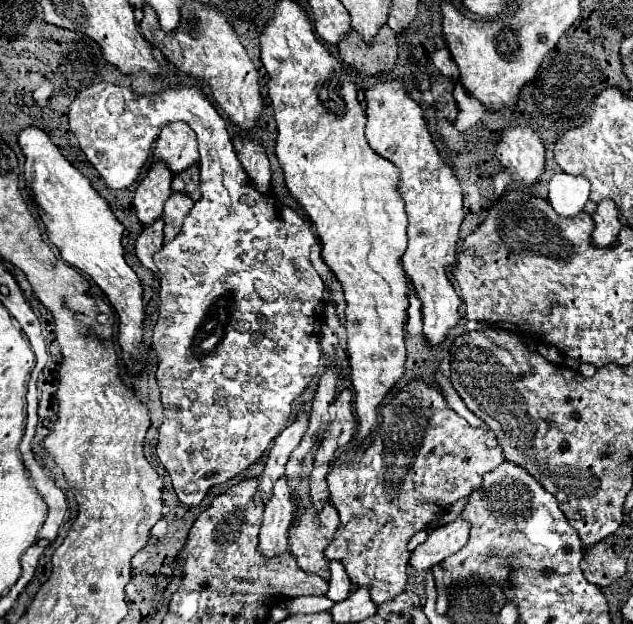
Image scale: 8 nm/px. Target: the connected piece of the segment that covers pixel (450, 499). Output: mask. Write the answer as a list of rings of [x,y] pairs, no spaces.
[[[414,377],[398,393],[392,393],[390,399],[380,407],[380,425],[372,437],[372,443],[362,451],[362,455],[358,455],[358,443],[352,441],[340,453],[326,477],[330,499],[340,515],[338,531],[324,551],[326,559],[340,559],[350,581],[358,587],[366,585],[374,603],[380,605],[396,599],[408,583],[406,565],[410,551],[406,549],[406,543],[410,537],[416,531],[426,529],[434,517],[442,515],[444,509],[454,505],[460,497],[480,489],[482,477],[504,461],[500,447],[486,447],[486,433],[486,425],[472,427],[464,417],[448,407],[444,393],[438,387],[422,381],[420,377]]]

